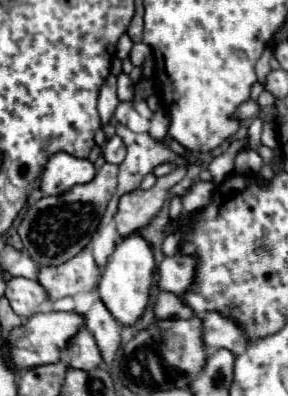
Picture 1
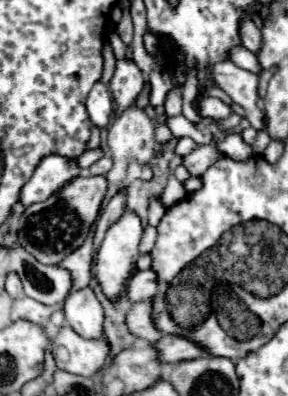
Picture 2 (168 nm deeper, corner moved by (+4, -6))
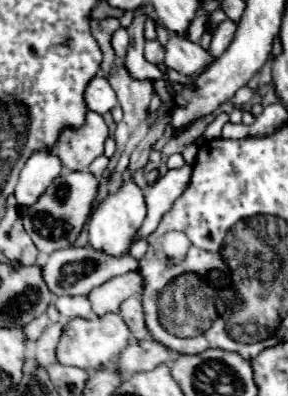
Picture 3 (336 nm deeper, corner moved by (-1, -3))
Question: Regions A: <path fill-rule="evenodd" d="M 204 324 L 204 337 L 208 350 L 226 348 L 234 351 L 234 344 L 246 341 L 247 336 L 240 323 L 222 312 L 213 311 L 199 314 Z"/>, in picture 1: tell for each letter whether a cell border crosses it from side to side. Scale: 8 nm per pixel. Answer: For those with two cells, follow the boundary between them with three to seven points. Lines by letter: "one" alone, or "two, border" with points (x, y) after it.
A: one

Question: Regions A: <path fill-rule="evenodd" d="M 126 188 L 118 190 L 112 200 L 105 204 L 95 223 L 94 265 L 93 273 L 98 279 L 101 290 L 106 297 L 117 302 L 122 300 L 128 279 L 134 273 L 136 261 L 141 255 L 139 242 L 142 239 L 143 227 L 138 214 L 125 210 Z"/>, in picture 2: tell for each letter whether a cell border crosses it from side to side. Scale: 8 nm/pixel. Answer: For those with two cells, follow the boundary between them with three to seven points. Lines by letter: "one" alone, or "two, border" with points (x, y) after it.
A: two, border (125, 211), (105, 230), (101, 242), (94, 252)

